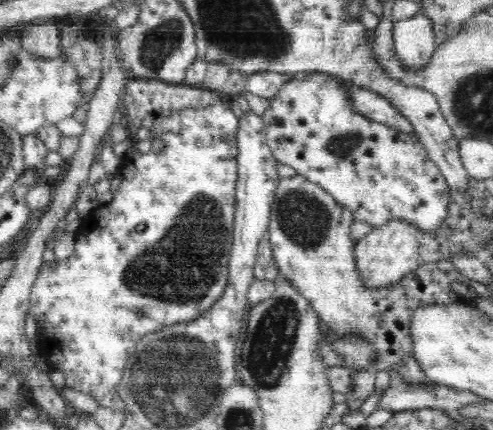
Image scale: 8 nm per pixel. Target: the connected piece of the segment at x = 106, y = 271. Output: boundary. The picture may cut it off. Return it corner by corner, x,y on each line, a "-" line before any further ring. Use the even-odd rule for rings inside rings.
220,101
207,108
199,110
189,108
155,121
151,127
151,138
158,136
162,141
162,147
159,149
152,148
145,153
136,152
136,149
132,149
131,154
127,155
120,164
118,172
121,173
122,179
118,190
114,192
112,200
92,210
73,226
74,237
76,238
73,256
61,261
44,262
40,266
39,274
32,286
29,309
35,322
43,323
43,328
36,331
42,338
38,344
38,359
45,365
49,365
51,370
61,371
68,389
92,396
97,400
100,407
110,408
125,414
125,401
117,393
117,386
120,385
123,379
127,361
130,359
131,353
136,349
137,344
147,334
156,332
162,329
163,326
187,324
192,320
196,320
219,301
227,288
229,280
228,264
234,239
236,184
238,183
238,162
236,159
238,154
238,142
236,139
237,126
239,126
238,120
229,104
-
139,224
145,226
141,232
137,230

